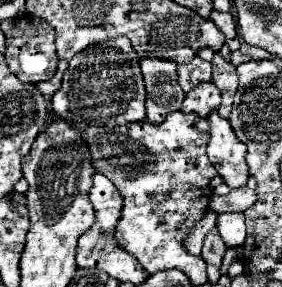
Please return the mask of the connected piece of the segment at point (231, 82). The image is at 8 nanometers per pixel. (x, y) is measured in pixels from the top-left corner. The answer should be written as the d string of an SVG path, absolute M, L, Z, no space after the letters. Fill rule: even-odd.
M218 52L214 54L214 60L212 60L212 66L214 66L214 74L212 74L212 82L220 88L222 92L222 104L218 108L218 114L228 118L230 116L230 108L232 108L232 98L234 98L234 92L238 88L238 74L236 74L236 66L228 60L224 60Z

